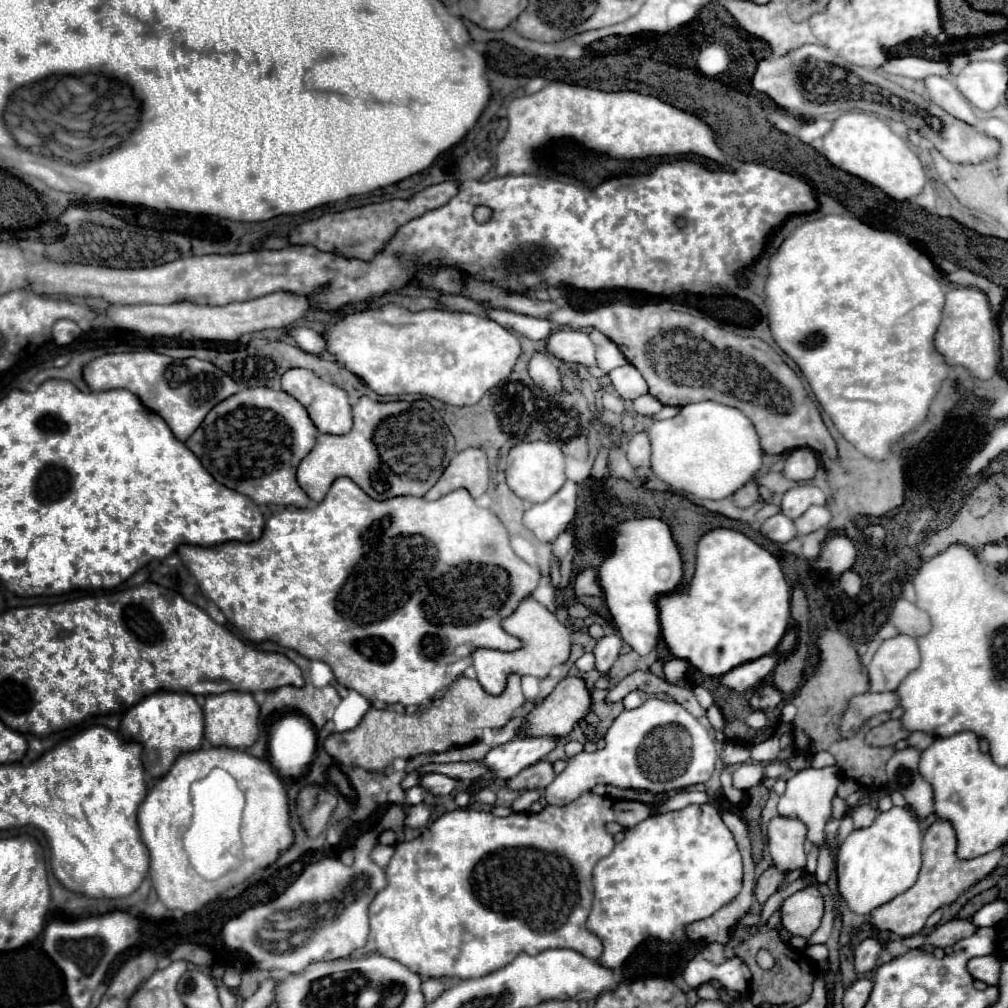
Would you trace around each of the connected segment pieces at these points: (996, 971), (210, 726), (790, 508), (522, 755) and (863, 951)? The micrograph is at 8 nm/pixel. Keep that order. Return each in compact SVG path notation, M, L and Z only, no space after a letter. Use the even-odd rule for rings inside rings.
M979 956L979 958L971 958L967 964L967 970L971 972L973 978L989 984L989 986L997 986L999 978L1001 978L1001 962L993 956Z
M225 692L207 696L205 706L205 738L211 746L235 746L235 750L245 750L259 740L259 706L251 694L245 692Z
M805 484L805 486L795 486L789 492L785 492L781 510L783 510L783 514L787 514L787 518L795 520L813 504L817 504L817 506L827 504L827 496L821 488Z
M519 736L507 744L495 746L483 760L487 768L491 768L497 778L513 778L523 768L543 760L553 748L557 746L555 736L543 736L543 738L529 738Z
M867 938L855 948L855 970L857 972L867 972L873 970L877 954L881 950L881 944L877 938Z

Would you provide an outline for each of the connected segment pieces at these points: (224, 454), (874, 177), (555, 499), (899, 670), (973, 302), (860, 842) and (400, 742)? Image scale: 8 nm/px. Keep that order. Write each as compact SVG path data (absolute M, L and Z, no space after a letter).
M247 388L219 402L185 444L219 484L249 496L255 504L309 508L311 500L297 484L295 470L315 438L317 428L293 396L283 390Z
M845 112L823 138L823 156L837 168L881 188L895 200L911 200L925 188L925 170L909 148L909 144L897 136L881 118L865 112Z
M565 482L565 486L543 504L533 504L523 514L523 524L533 532L539 542L553 542L567 530L577 510L577 482Z
M901 634L885 640L867 666L871 678L871 692L897 690L899 682L903 682L903 678L917 668L919 648L915 638Z
M953 288L945 296L943 320L935 334L935 348L945 356L947 364L963 366L973 376L989 380L1001 362L1001 332L989 298L979 288Z
M893 806L881 812L869 828L853 830L843 840L837 858L839 892L847 908L857 916L869 916L871 910L909 890L917 882L921 868L921 838L917 816L907 806Z
M511 674L505 692L499 696L487 694L477 680L461 676L447 694L435 700L429 708L405 714L371 708L357 728L343 734L331 734L325 740L325 750L345 766L359 766L363 770L383 774L395 758L409 760L417 754L447 752L457 746L479 742L485 728L503 728L523 704L525 696L521 692L521 676L517 674Z

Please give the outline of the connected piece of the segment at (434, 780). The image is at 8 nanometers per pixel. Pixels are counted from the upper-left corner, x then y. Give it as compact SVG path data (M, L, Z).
M425 774L421 778L421 786L431 794L445 796L445 794L451 794L459 788L459 780L445 776L445 774Z

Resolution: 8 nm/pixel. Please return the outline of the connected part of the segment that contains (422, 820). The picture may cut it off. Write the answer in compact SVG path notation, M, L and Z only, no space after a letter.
M419 804L419 806L411 806L411 812L409 816L405 818L405 824L411 826L411 828L417 828L417 826L425 826L427 820L431 816L431 808L427 804Z

